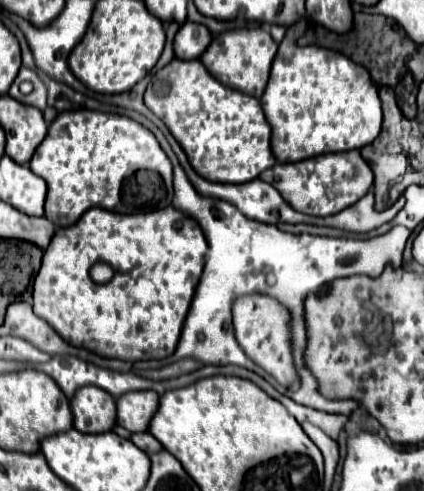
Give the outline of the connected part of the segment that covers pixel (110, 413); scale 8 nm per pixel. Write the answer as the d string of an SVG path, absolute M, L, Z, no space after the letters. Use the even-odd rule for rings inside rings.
M84 386L70 402L74 412L74 428L86 434L110 432L116 424L114 398L96 386Z

